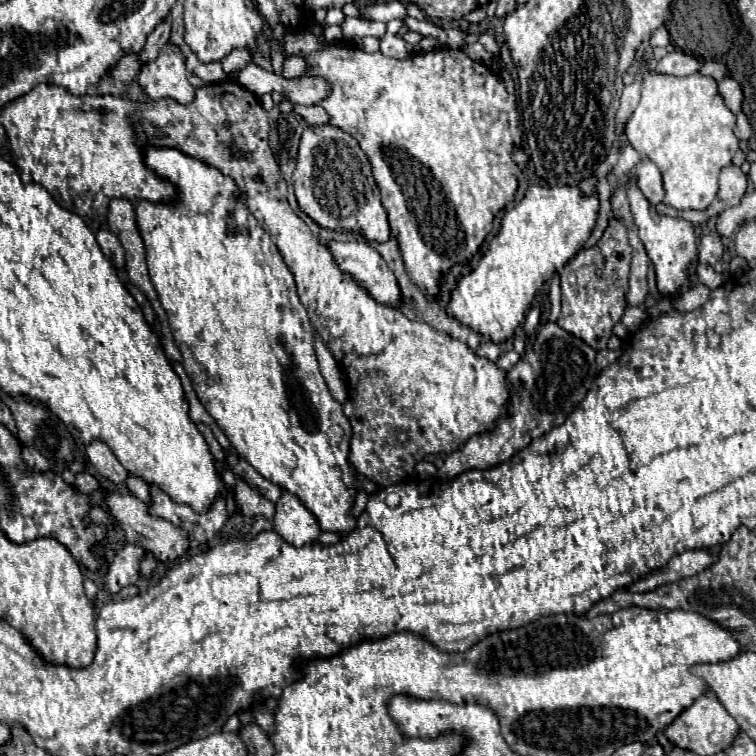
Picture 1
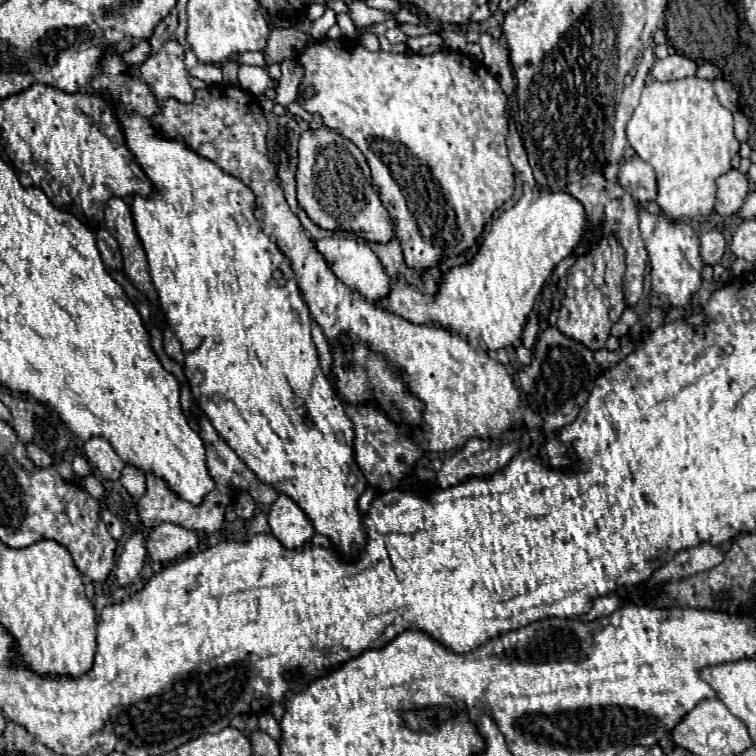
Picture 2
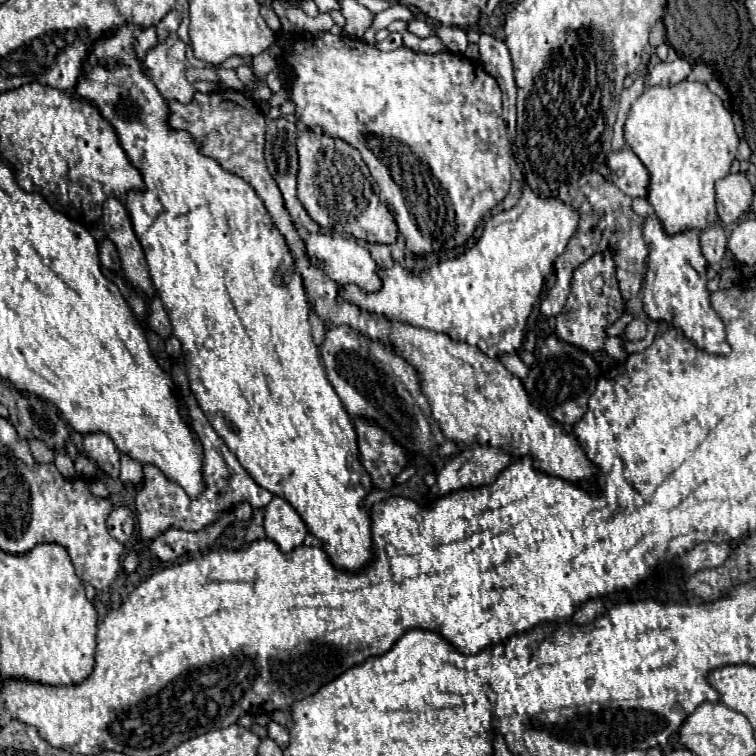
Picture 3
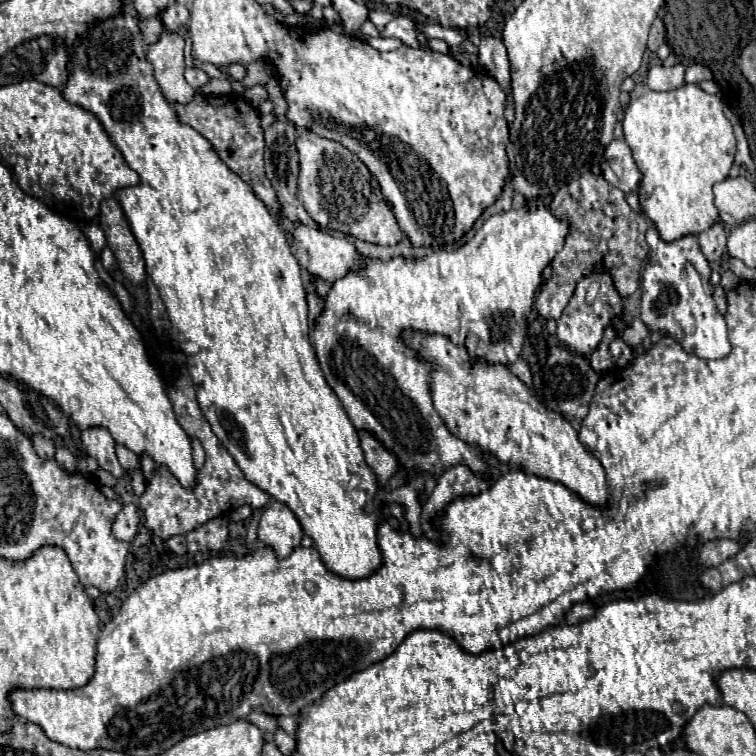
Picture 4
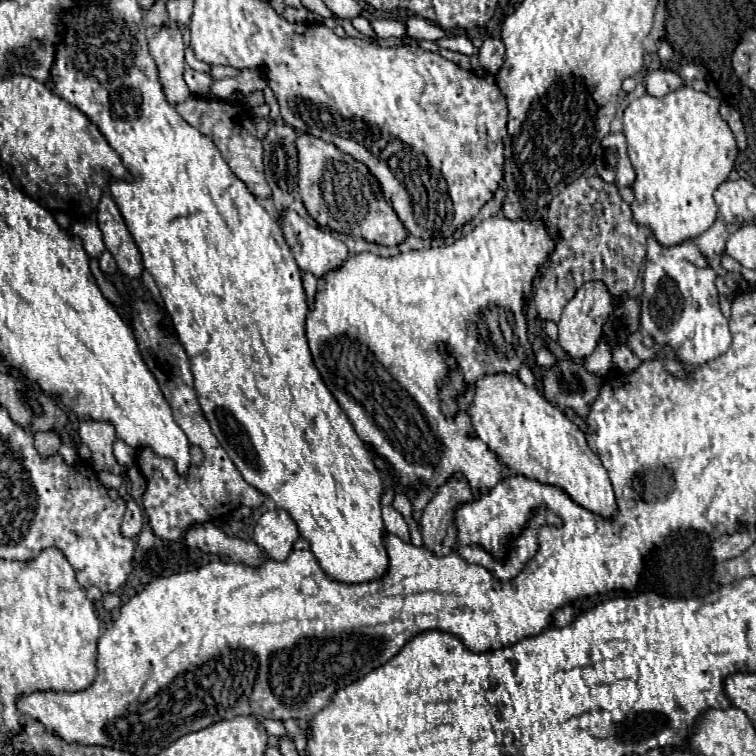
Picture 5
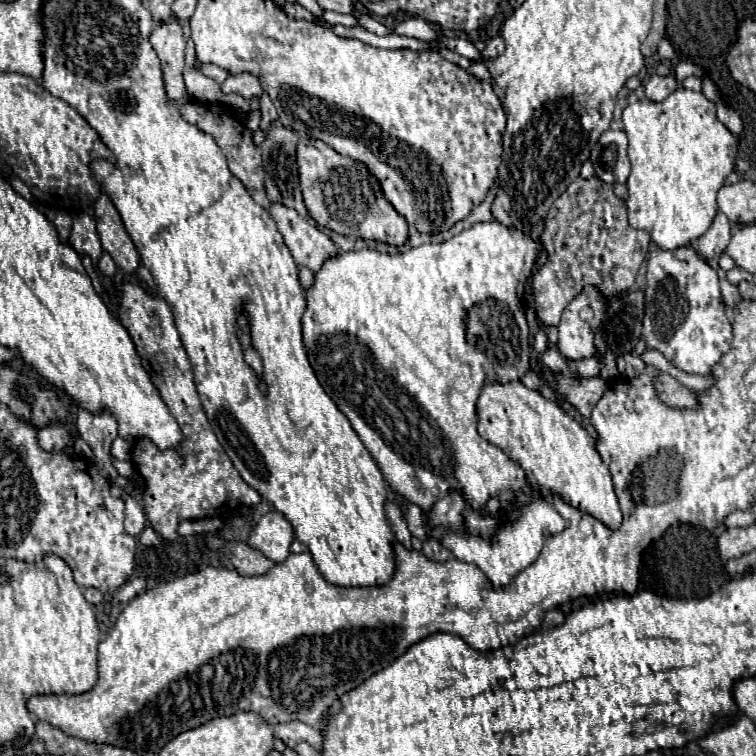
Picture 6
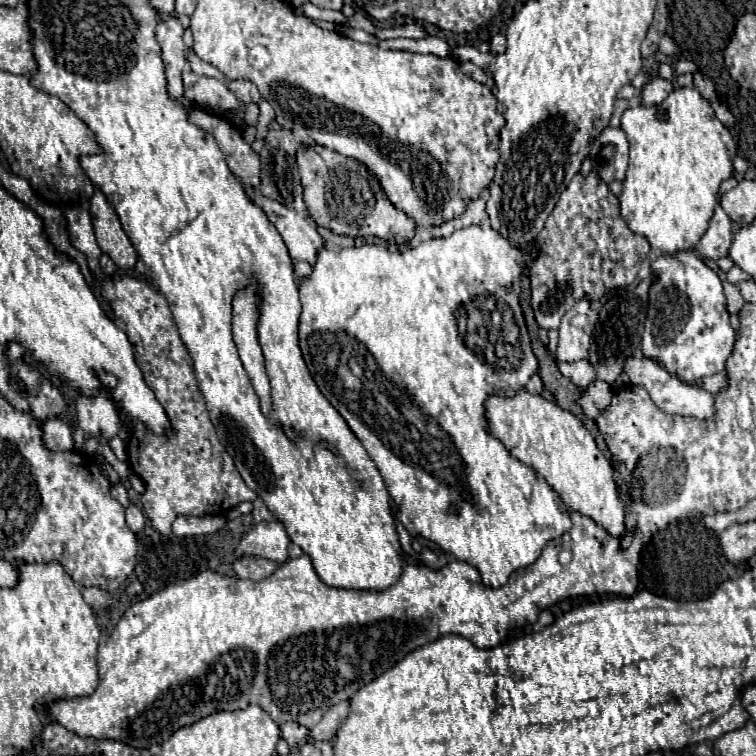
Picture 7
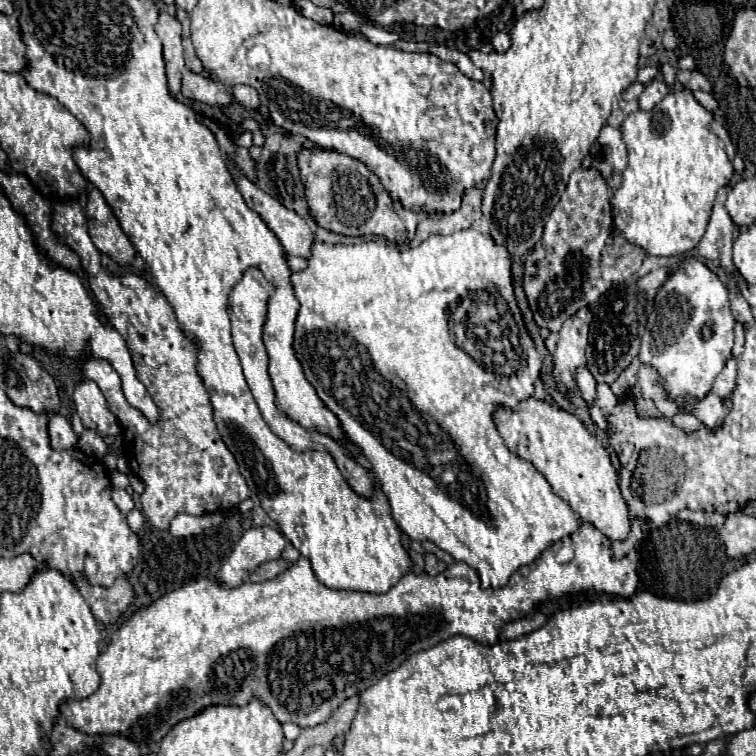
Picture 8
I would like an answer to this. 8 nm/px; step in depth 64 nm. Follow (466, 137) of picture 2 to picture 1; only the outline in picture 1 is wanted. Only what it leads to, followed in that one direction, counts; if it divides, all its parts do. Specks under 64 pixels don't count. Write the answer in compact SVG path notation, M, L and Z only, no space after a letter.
M332 44L326 50L318 50L306 56L306 62L310 64L308 74L312 76L324 76L330 80L332 84L332 94L328 98L324 98L320 104L324 106L324 110L330 114L330 124L352 134L358 144L364 148L364 154L368 156L368 160L372 162L372 174L374 180L380 188L382 194L382 204L388 212L390 218L390 228L392 228L392 236L398 240L402 258L404 258L404 266L406 272L410 276L410 280L430 298L436 298L440 294L440 278L444 272L448 272L454 266L466 264L476 252L478 248L484 244L486 236L492 230L492 220L494 216L506 206L514 202L514 194L518 190L518 176L520 176L520 166L512 160L512 152L514 148L520 148L522 144L522 124L520 124L520 112L516 106L516 96L508 94L502 80L484 64L470 60L462 50L454 50L454 48L436 48L432 52L418 52L412 54L404 60L394 60L394 58L386 58L382 52L374 52L374 54L366 54L356 46L348 46L348 44Z

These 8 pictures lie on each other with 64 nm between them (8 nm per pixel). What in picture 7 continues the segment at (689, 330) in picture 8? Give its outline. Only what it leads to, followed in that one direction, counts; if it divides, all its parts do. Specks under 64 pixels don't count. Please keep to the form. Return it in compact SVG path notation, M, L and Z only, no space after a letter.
M680 250L674 256L662 254L650 266L654 282L650 286L648 316L642 334L644 356L660 360L672 376L686 384L722 372L736 338L718 274L692 250Z

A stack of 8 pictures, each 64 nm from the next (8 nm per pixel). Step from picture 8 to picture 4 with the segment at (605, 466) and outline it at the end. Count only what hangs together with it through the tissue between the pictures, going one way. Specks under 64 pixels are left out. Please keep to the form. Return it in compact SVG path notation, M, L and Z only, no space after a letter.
M402 330L402 338L418 358L432 364L430 394L436 412L446 428L470 446L478 446L494 454L510 468L524 468L540 478L564 484L582 500L594 506L610 502L610 492L602 464L586 452L578 440L578 432L560 414L544 408L530 388L520 382L504 364L472 362L464 346L452 344L442 334L426 334L418 330Z

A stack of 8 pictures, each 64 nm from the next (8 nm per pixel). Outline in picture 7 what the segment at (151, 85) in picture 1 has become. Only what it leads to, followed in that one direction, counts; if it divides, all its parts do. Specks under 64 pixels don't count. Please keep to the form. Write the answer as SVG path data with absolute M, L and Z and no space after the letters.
M162 16L156 26L156 42L162 50L164 72L168 80L168 94L174 100L182 98L182 68L186 64L184 58L184 42L182 42L184 28L176 16Z

